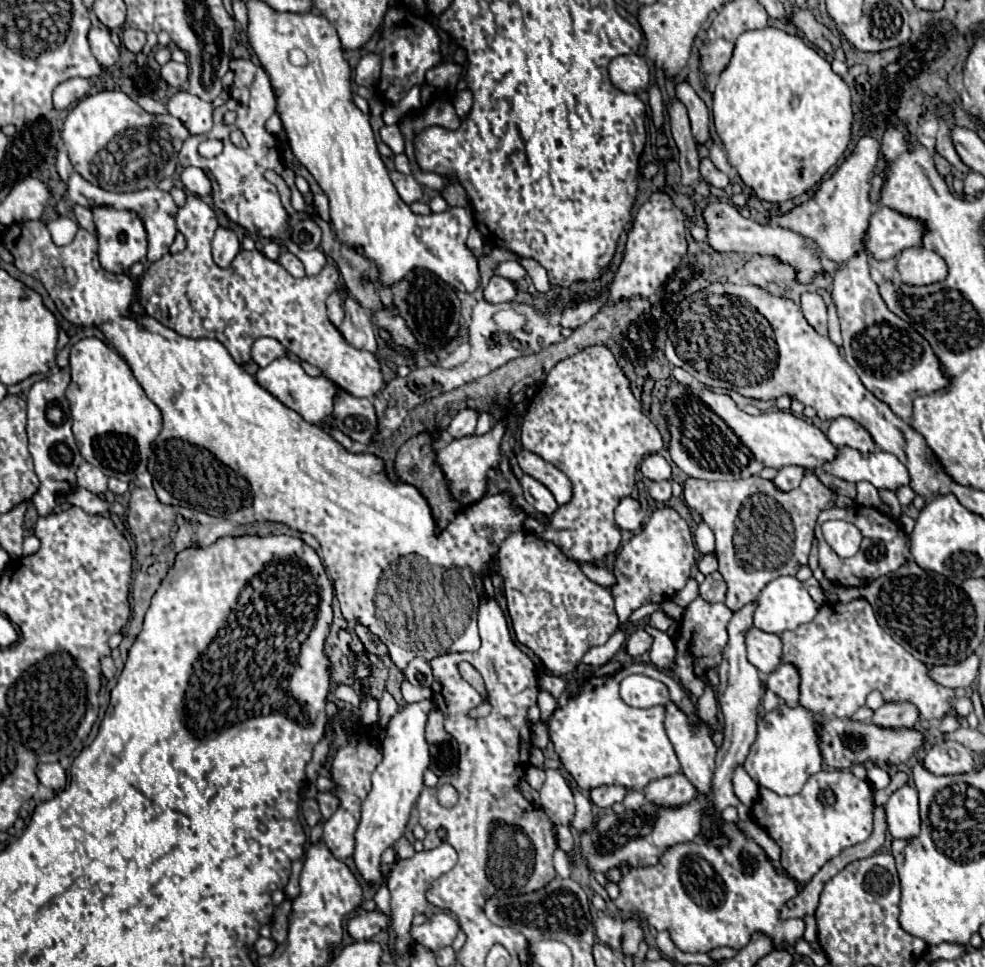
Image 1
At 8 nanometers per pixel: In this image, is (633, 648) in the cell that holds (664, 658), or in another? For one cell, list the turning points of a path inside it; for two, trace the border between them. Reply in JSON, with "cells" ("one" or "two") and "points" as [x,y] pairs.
{"cells":"two","points":[[643,625],[643,628],[651,635],[651,638],[654,638],[654,642],[651,644],[651,649],[649,650],[647,655]]}

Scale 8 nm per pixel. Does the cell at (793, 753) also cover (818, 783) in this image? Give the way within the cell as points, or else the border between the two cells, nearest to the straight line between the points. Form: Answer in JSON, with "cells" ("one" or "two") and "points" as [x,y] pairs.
{"cells":"two","points":[[759,786],[770,789],[770,791],[774,791],[774,793],[781,796],[797,795],[804,788],[806,781],[824,767]]}

